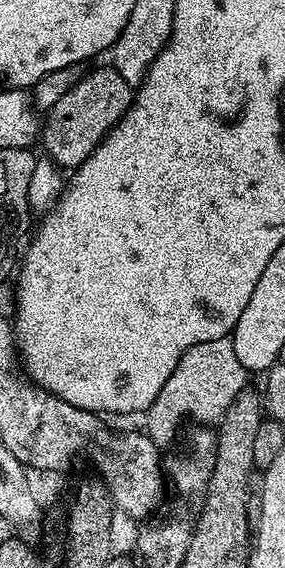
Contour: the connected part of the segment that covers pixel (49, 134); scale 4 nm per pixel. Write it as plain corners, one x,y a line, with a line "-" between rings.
111,65
89,69
47,110
42,122
42,142
44,140
44,150
48,153
45,155
61,168
80,166
94,152
94,148
100,146
100,141
120,125
122,116
132,106
133,97
133,87
128,86

